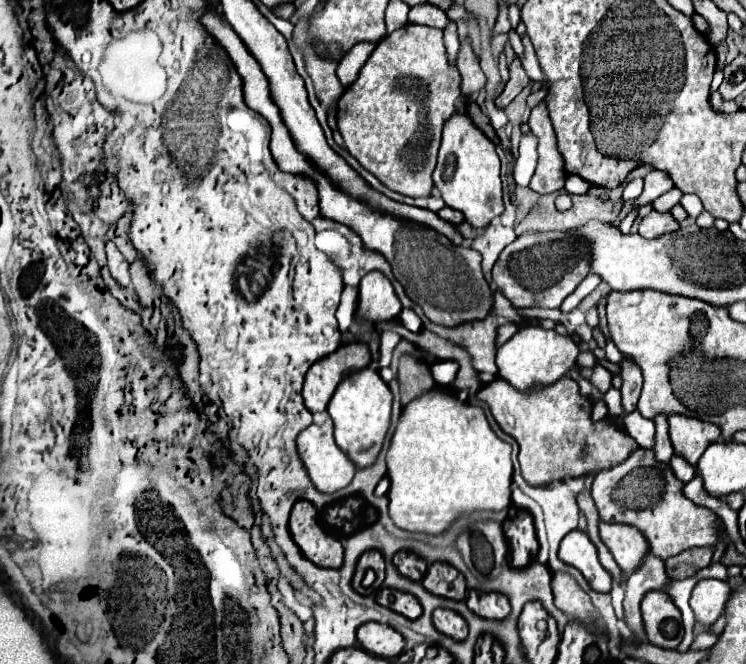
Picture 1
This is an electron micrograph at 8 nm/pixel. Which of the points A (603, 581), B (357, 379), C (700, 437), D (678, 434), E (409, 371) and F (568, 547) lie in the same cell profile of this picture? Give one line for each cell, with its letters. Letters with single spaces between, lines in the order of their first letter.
A F
B
C D
E

